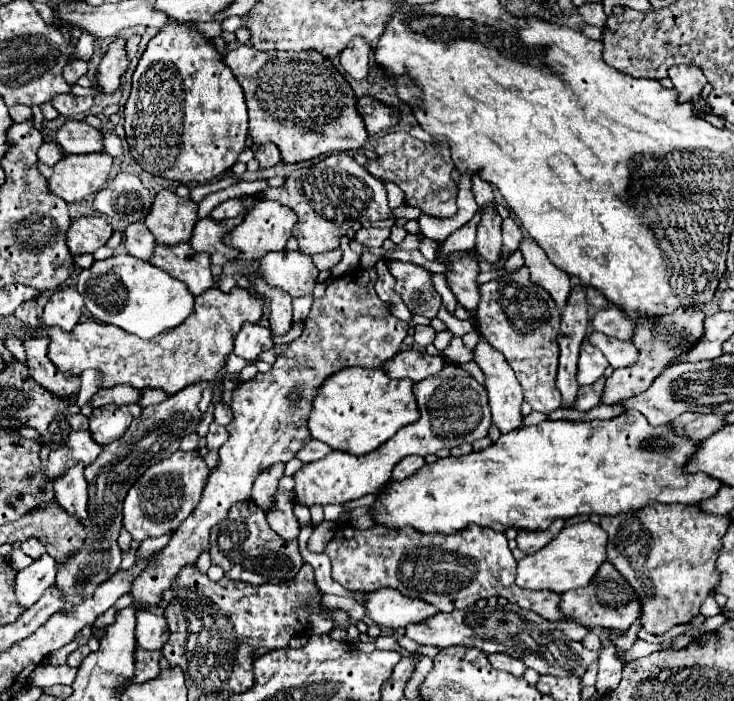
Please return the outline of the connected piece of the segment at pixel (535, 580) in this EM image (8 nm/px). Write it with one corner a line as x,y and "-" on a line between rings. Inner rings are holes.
590,521
564,527
556,539
552,539
544,549
534,555
526,555
518,561
516,585
524,589
550,589
554,593
564,593
568,589
586,587
598,567
606,561
606,531

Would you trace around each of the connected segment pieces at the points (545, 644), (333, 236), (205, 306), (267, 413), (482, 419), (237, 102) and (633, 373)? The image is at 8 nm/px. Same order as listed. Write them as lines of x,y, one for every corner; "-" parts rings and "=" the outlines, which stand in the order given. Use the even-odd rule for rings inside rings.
508,603
508,607
476,607
470,605
466,609
454,609
450,613
436,613
434,617
422,623
406,625
406,637
414,639
422,645
432,645
438,649
450,645
468,645
478,647
486,653
508,653
514,659
520,659
526,667
538,671
540,675
556,675
556,677
582,677
586,669
596,661
601,649
588,651
582,643
566,639
552,623
544,617
534,615
534,611
522,611
518,605
=
346,153
328,155
310,167
292,171
282,187
278,189
270,187
264,193
260,193
258,199
274,199
290,207
292,211
296,211
298,223
294,225
292,235
296,237
300,251
306,255
316,255
340,246
340,240
350,228
350,223
336,221
336,213
338,215
340,213
378,213
380,219
388,219
388,217
416,219
421,215
419,208
406,204
398,207
396,211
390,211
382,181
372,177
362,165
354,161
354,157
-
368,209
376,209
376,211
368,211
=
210,287
196,297
194,319
182,323
174,331
166,331
154,339
138,339
122,331
116,325
96,323
88,319
78,323
74,331
60,327
44,327
34,335
48,335
48,357
60,371
72,371
80,375
84,369
98,369
104,375
102,387
114,387
118,383
130,383
136,389
156,387
166,393
178,393
190,385
216,379
218,371
226,365
228,355
234,349
234,335
242,323
258,323
264,313
264,299
250,293
244,287
232,287
228,293
218,287
=
358,269
336,279
328,285
324,297
314,299
302,335
274,361
272,369
236,385
230,405
234,419
226,425
228,441
218,451
218,465
208,475
202,499
194,513
176,527
170,543
160,549
142,575
134,579
130,591
134,601
140,601
142,605
158,605
162,601
162,591
170,589
178,571
194,565
200,553
210,549
212,527
226,519
234,503
250,499
254,479
274,463
288,463
312,441
308,431
312,399
332,373
354,365
382,367
400,351
408,333
408,323
386,311
386,305
374,291
374,283
374,269
=
444,367
438,375
432,375
420,383
414,385
414,395
418,399
418,407
422,409
422,415
416,423
402,427
394,439
388,439
382,447
378,447
372,453
366,453
362,457
334,451
326,455
322,461
306,463
294,473
294,505
332,505
332,503
348,503
352,499
364,497
368,493
376,493
380,487
384,487
390,477
394,465
408,455
428,455
436,453
440,449
452,449
462,443
474,443
476,439
482,439
488,435
490,427
490,407
488,407
488,395
484,385
480,385
468,371
460,367
=
168,19
142,53
132,75
132,91
124,105
124,119
126,141
138,165
152,175
186,185
212,181
228,171
246,149
248,113
240,83
224,63
214,43
198,33
194,25
190,27
190,23
178,23
176,19
=
678,309
672,315
664,315
662,319
658,319
658,323
654,323
654,327
644,327
646,323
636,323
636,331
634,331
634,339
632,343
638,345
640,357
634,365
626,367
626,369
614,369
614,373
606,379
606,387
602,391
602,403
606,405
614,405
620,403
622,399
630,399
632,395
638,395
642,391
646,391
646,387
650,387
650,383
676,359
680,357
686,349
690,349
702,335
704,331
704,313
698,309

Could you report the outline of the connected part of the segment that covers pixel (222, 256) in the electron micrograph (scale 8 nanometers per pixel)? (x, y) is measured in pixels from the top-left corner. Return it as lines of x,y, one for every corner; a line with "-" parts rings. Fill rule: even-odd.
242,215
234,219
226,219
226,223
214,223
210,217
196,223
192,231
192,249
194,251
208,251
214,265
224,265
230,259
236,259
240,251
228,247
224,237
242,223

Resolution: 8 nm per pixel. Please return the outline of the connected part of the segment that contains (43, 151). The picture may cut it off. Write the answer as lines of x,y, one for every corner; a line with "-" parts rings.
52,139
52,141
44,141
42,147
38,149
38,159
44,161
46,165
54,165
54,163
58,163
62,157
64,157
64,151
62,151
62,147
60,147
54,139

